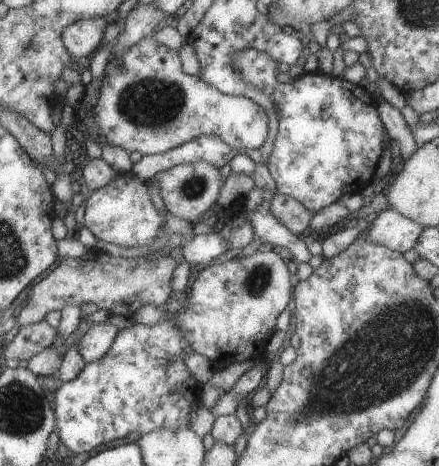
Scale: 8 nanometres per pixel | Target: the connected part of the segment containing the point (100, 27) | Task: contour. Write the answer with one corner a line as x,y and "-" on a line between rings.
103,18
79,19
64,29
62,43
77,60
81,57
90,58
100,49
106,25

